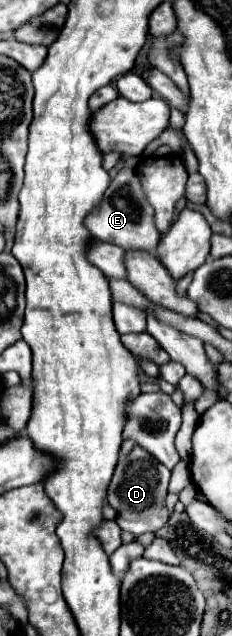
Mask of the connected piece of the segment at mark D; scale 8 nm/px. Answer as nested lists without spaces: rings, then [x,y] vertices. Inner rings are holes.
[[[134,447],[128,457],[118,461],[114,477],[108,487],[106,501],[116,509],[116,523],[122,531],[128,531],[132,535],[142,533],[156,533],[166,521],[168,521],[168,509],[166,509],[166,489],[170,481],[170,471],[160,465],[148,451]]]

